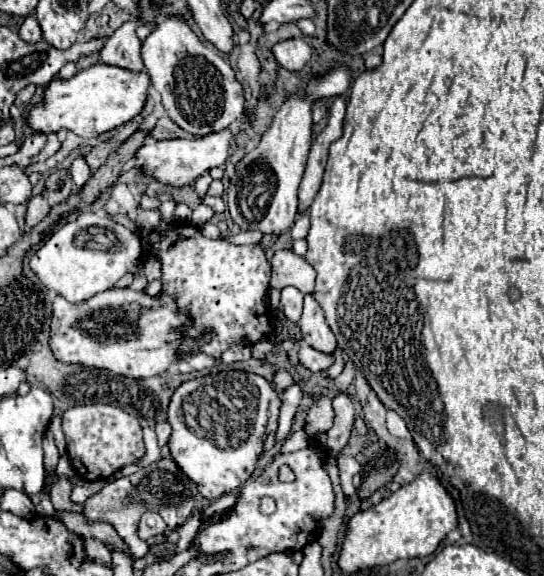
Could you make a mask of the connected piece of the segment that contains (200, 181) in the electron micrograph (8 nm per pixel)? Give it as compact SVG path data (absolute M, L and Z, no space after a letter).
M209 173L203 174L196 180L194 185L194 191L200 199L203 199L204 196L206 195L211 182L212 178L209 175Z

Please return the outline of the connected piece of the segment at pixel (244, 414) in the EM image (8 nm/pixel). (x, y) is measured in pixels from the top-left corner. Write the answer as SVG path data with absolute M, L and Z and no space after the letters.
M239 370L207 374L203 378L189 380L175 390L169 406L169 424L173 428L169 438L171 456L177 466L197 484L203 498L217 500L219 496L243 486L243 482L253 474L267 434L277 430L279 406L281 400L265 378Z

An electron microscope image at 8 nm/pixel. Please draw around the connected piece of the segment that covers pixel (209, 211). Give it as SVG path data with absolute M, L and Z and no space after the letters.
M199 204L195 210L193 210L193 224L197 224L197 226L203 226L205 222L209 222L211 218L215 216L215 212L213 212L213 208L211 206L207 206L207 204Z

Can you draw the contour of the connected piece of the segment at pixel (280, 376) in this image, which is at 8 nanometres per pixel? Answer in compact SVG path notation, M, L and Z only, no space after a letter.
M275 370L275 374L273 374L273 384L275 384L275 390L277 390L277 392L283 392L283 390L287 390L289 386L293 386L295 380L293 380L293 376L291 376L287 370Z

